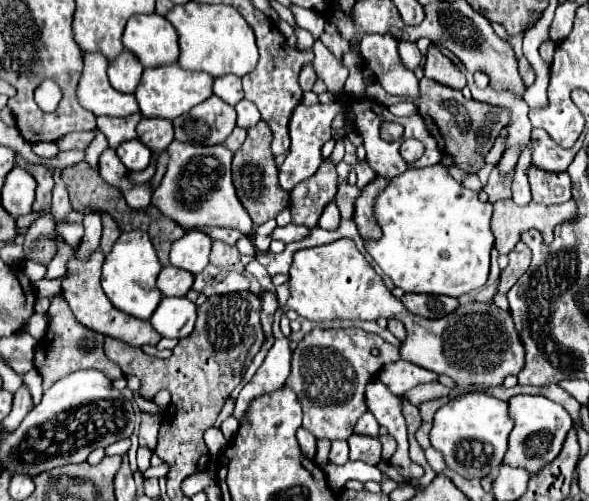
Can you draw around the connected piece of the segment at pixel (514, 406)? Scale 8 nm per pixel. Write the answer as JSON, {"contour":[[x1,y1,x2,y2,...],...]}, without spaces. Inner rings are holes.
{"contour":[[517,394,513,398,509,398,509,416,513,418,515,426,509,434,509,448,505,452,505,458,503,458,503,464,507,466,521,466,525,470,529,470,529,474,537,474,543,466,547,466,549,462,553,462,553,458,557,458,557,454,561,452,561,446,565,442,565,436,567,432,573,428,573,418,569,418,569,412,559,406,557,402,545,398,545,396,531,396,531,394],[539,430,549,430,553,434,553,442,549,446,549,452,541,458,541,460,535,460,535,458,527,458,525,456,525,438,539,432]]}

